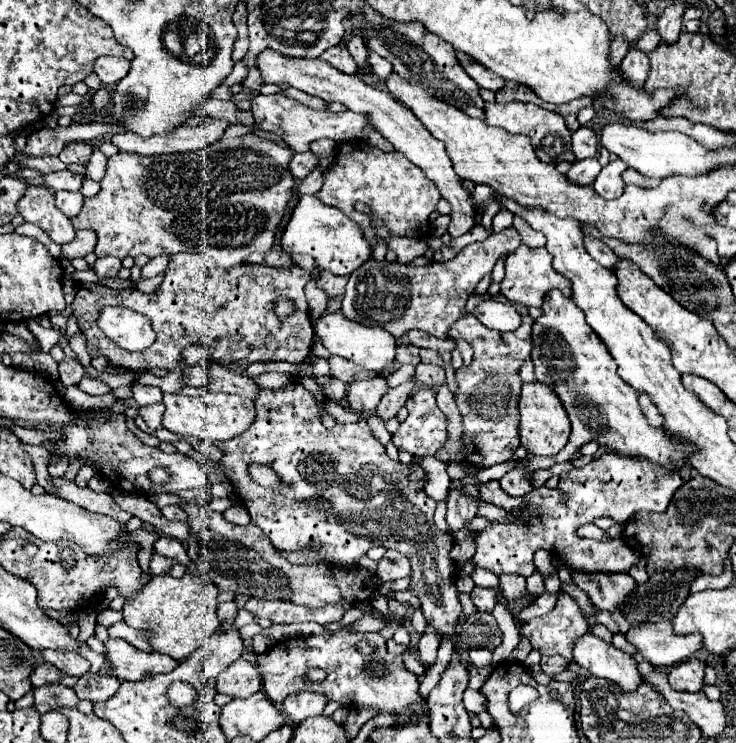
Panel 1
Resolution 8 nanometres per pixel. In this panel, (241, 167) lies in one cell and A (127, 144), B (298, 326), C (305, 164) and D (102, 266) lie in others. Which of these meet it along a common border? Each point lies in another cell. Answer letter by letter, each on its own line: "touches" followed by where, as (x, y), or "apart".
A: touches (170, 153)
B: touches (209, 257)
C: touches (290, 171)
D: touches (110, 255)

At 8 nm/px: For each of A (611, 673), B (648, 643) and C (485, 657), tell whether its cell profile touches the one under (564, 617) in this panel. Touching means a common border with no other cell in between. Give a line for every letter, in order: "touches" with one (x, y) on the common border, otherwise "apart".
A: touches (575, 644)
B: apart
C: apart

